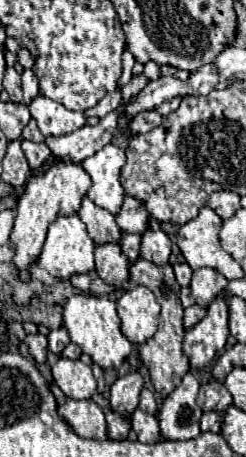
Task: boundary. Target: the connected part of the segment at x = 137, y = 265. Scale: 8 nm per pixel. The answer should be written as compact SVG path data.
M137 260L129 266L129 274L131 274L131 280L135 284L141 284L149 290L153 290L153 294L157 296L159 304L161 304L161 322L157 326L157 332L153 338L149 338L139 356L143 360L143 364L149 368L149 374L151 374L151 380L153 380L153 386L157 390L157 394L161 394L163 398L167 398L179 384L181 384L181 378L189 372L189 360L185 358L183 350L181 350L181 342L183 342L183 306L181 306L181 300L179 300L179 284L175 280L175 274L173 274L173 268L171 264L165 264L165 266L157 266L149 260Z

